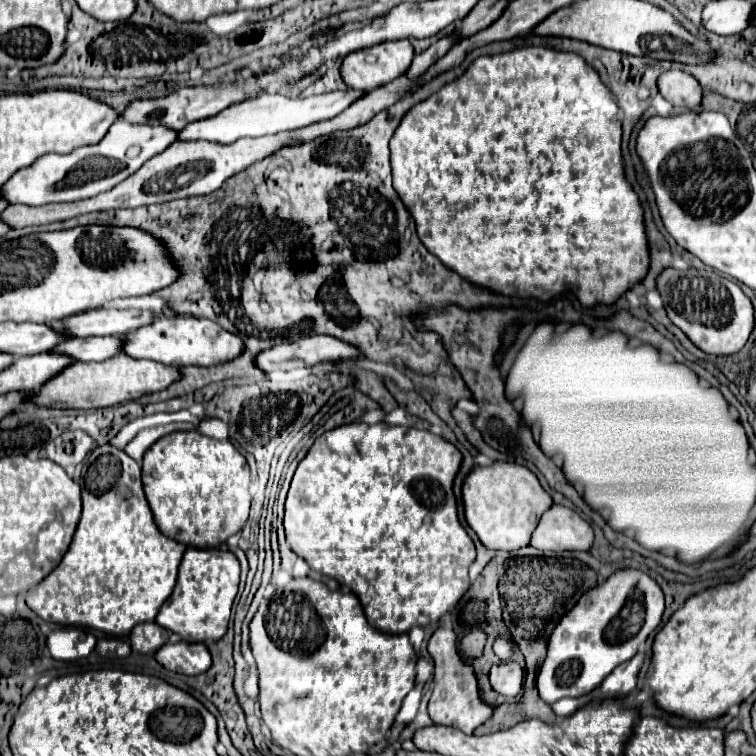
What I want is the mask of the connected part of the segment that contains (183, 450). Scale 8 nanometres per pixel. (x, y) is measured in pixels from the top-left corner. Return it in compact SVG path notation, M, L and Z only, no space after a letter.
M176 431L158 439L146 453L142 463L142 483L148 505L158 529L188 547L216 547L230 535L238 533L250 511L250 467L246 457L228 441L206 437L198 431Z

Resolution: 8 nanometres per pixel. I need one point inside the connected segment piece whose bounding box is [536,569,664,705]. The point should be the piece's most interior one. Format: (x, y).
(605, 628)

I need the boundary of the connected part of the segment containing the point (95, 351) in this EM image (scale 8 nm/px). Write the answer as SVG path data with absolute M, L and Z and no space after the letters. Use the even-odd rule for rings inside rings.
M86 337L64 341L52 353L74 357L74 361L104 361L120 353L120 337Z

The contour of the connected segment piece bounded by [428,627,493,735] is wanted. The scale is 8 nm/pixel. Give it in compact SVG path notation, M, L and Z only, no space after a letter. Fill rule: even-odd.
M438 627L428 641L428 653L434 659L434 693L428 703L428 713L436 725L456 727L466 735L472 735L476 727L486 722L493 714L493 708L480 699L478 683L472 665L466 665L458 653L458 637L452 627Z

